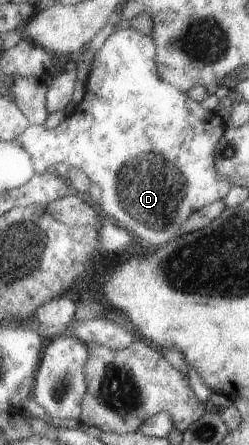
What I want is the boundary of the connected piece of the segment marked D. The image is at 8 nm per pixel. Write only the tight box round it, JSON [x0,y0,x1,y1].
[17,28,233,246]

